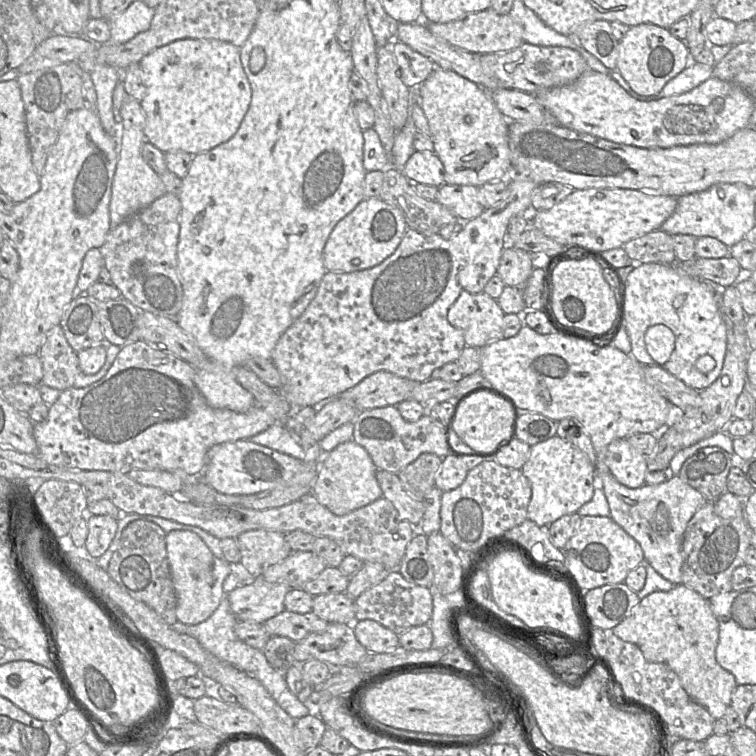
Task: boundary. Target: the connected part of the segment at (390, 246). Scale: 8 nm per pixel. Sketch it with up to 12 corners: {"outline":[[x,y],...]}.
{"outline":[[378,197],[363,199],[331,231],[327,271],[372,268],[408,226]]}

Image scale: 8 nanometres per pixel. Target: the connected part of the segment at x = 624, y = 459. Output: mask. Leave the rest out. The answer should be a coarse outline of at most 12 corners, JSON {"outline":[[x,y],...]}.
{"outline":[[627,439],[608,445],[605,464],[622,485],[645,484],[648,458]]}

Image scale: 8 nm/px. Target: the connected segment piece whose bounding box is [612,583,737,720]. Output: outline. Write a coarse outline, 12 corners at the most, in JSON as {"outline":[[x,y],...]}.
{"outline":[[652,592],[612,632],[715,720],[737,683],[709,599]]}

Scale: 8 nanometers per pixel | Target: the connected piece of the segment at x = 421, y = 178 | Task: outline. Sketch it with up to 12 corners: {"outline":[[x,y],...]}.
{"outline":[[414,151],[403,173],[414,184],[445,184],[434,152]]}

